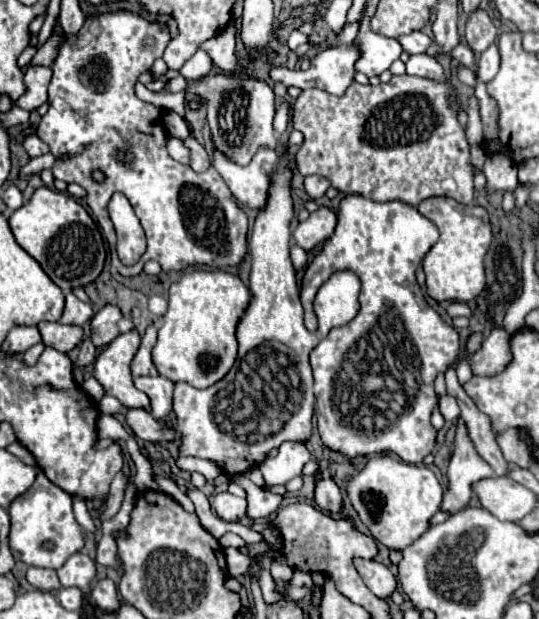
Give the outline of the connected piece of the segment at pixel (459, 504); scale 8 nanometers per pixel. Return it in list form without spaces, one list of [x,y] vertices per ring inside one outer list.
[[[459,419],[457,435],[455,435],[455,451],[453,451],[453,457],[451,457],[451,463],[449,463],[449,469],[447,469],[449,485],[447,485],[447,491],[443,495],[441,511],[447,513],[447,515],[453,515],[453,513],[465,509],[469,505],[471,497],[473,497],[473,483],[487,479],[487,477],[493,477],[493,469],[489,467],[487,461],[479,459],[477,451],[473,449],[473,441],[469,441],[469,435],[465,433],[465,425],[461,425],[461,419]]]

